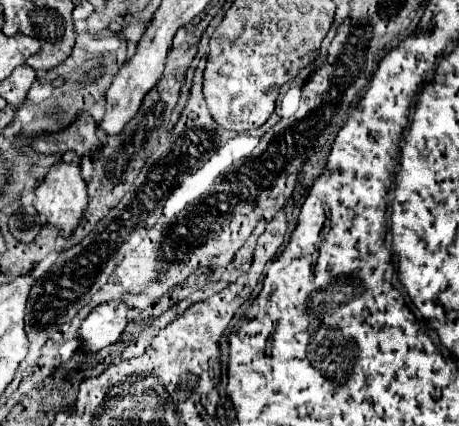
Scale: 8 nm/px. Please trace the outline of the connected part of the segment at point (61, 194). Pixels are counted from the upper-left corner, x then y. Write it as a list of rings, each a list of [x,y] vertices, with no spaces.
[[[59,161],[57,165],[53,165],[47,171],[45,179],[37,185],[35,195],[37,197],[33,201],[33,207],[41,215],[45,215],[47,223],[61,227],[65,235],[71,235],[75,231],[75,227],[79,227],[83,211],[87,209],[87,187],[85,187],[85,181],[81,177],[81,169],[79,169],[77,161],[71,161],[71,163]]]

